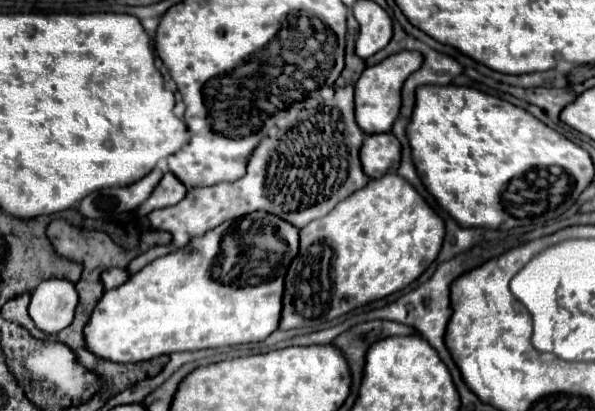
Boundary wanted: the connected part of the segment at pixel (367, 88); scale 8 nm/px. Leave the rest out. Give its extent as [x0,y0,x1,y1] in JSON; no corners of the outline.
[354,51,422,135]

